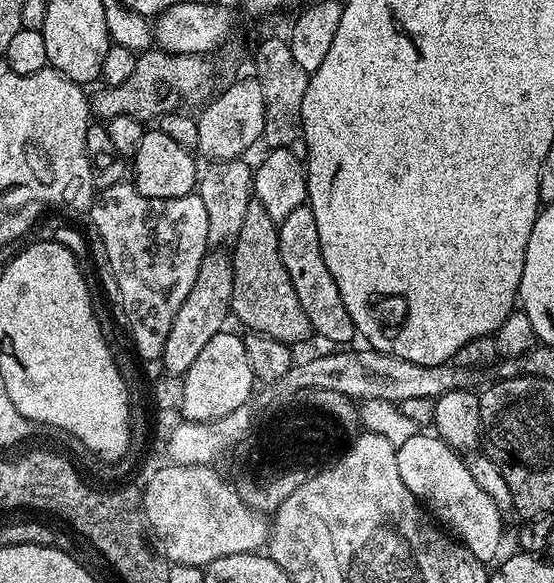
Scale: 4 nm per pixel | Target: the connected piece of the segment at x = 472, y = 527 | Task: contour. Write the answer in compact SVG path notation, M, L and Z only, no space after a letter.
M419 431L396 448L401 483L409 487L411 494L444 530L450 531L464 547L473 551L478 561L491 563L503 545L505 514L477 484L477 479L469 475L466 460L440 437L428 433Z

